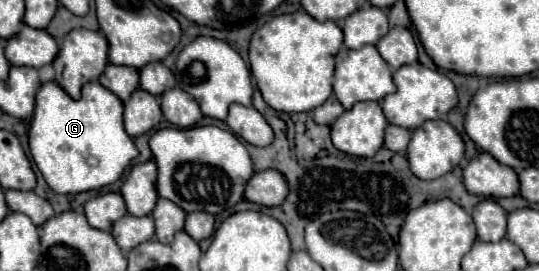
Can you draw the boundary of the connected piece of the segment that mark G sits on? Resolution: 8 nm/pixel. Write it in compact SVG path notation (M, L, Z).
M99 81L83 85L79 101L71 99L57 83L41 85L29 127L29 149L47 185L63 195L115 183L131 159L139 155L123 127L123 103L109 89L103 89Z

